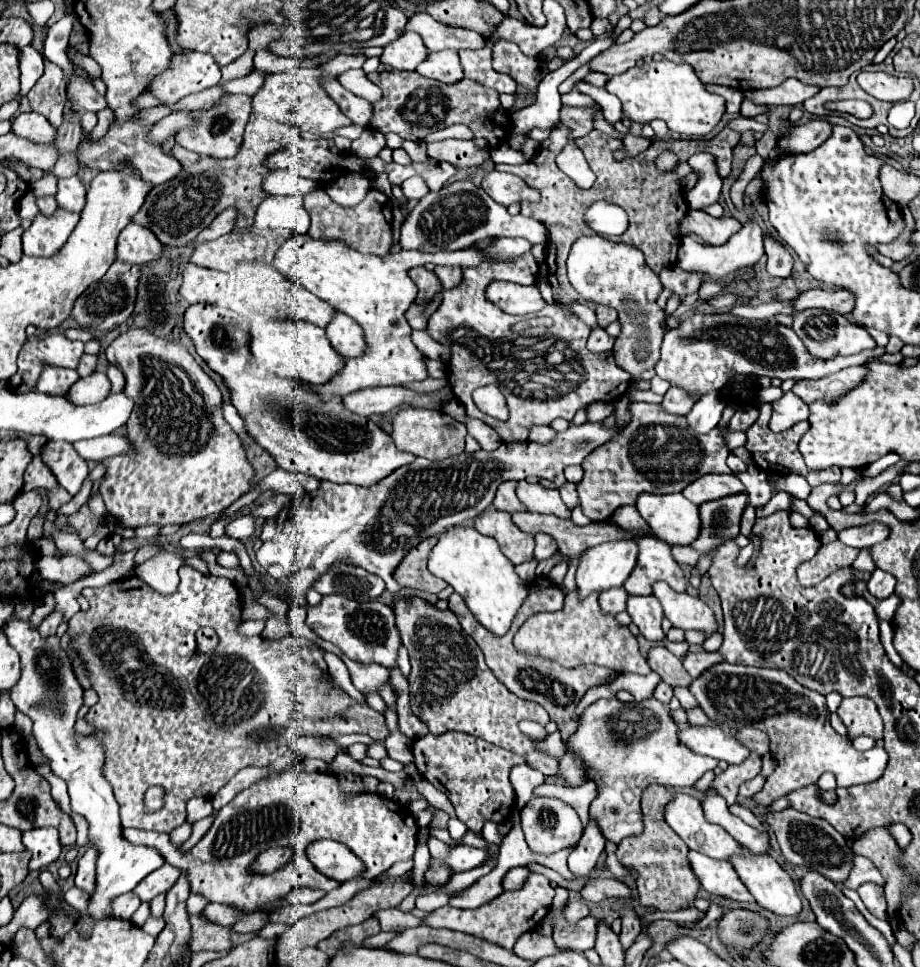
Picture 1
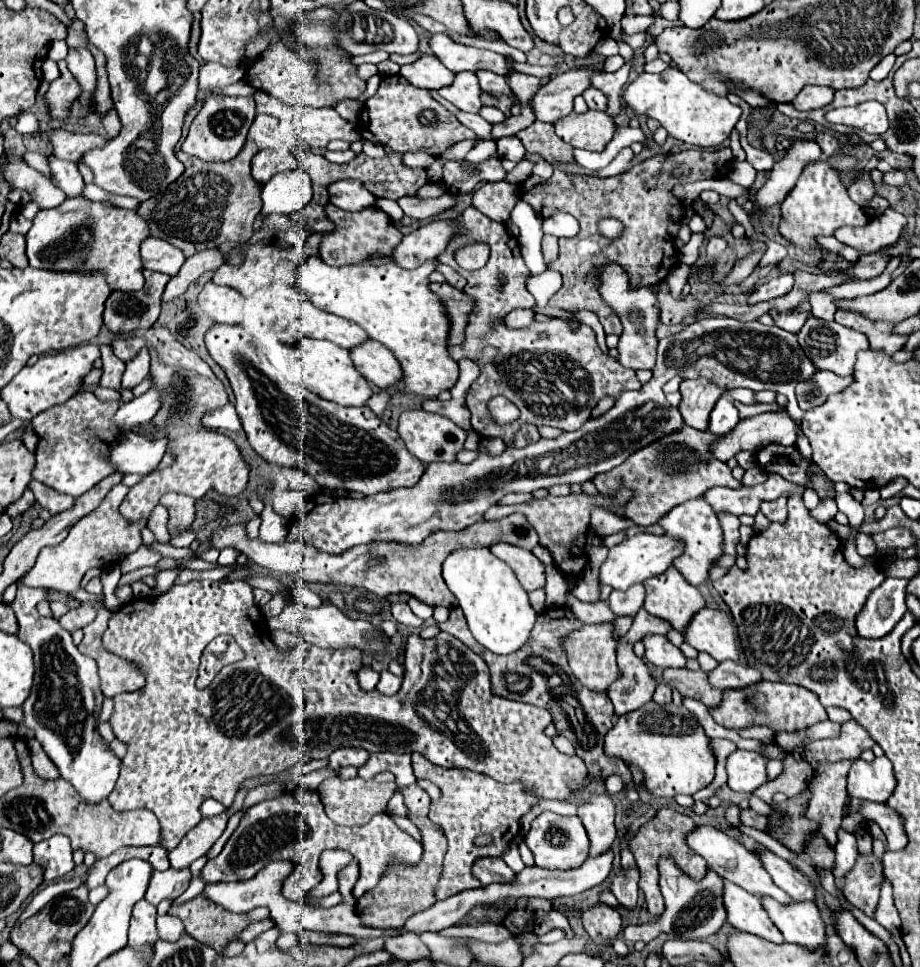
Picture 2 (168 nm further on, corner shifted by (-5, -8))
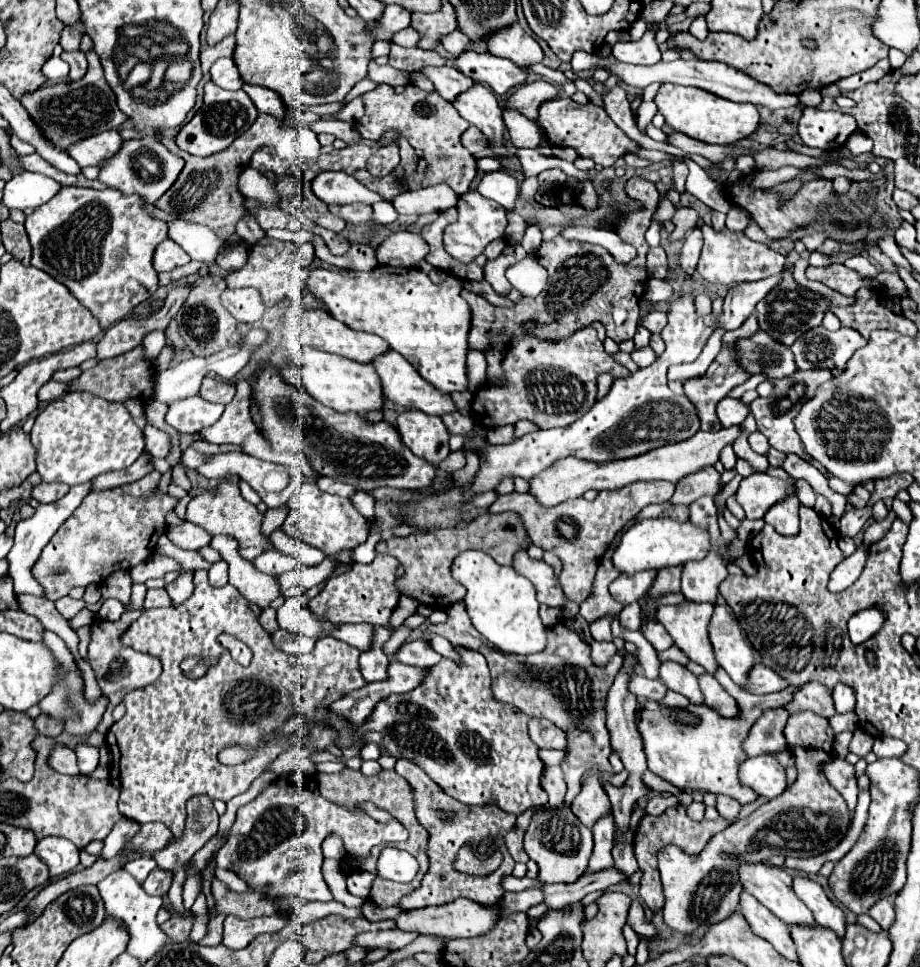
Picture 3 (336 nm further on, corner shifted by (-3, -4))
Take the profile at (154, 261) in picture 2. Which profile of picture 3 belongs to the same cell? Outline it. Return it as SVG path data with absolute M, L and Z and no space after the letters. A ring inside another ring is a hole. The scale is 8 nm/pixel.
M166 238L158 248L156 248L156 254L154 254L154 268L158 272L170 272L178 266L184 266L190 262L190 256L176 244L172 242L170 238Z

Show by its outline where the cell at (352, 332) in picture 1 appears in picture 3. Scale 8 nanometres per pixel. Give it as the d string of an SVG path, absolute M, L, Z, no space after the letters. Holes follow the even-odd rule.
M392 350L392 354L384 354L384 358L378 358L376 362L372 362L372 366L376 368L378 376L382 378L382 388L388 400L392 400L398 406L404 408L416 408L422 410L426 414L434 414L434 416L444 416L456 410L456 404L452 400L452 396L448 392L440 392L438 388L434 388L432 384L428 384L412 366L410 362L406 362L404 356L400 356L398 352Z

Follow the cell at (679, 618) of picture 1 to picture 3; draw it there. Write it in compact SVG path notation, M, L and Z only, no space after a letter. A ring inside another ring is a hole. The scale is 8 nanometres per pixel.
M722 606L714 608L712 622L708 626L716 660L728 672L736 686L748 686L748 674L754 668L754 648L738 626L738 620L732 616L731 609Z

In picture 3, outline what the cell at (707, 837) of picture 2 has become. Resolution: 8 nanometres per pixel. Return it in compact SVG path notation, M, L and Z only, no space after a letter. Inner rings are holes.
M744 864L744 866L740 866L738 874L744 884L744 890L748 894L756 896L782 922L786 922L790 926L816 926L816 920L814 920L810 908L794 894L792 876L784 868L776 868L776 866L768 866L768 864Z

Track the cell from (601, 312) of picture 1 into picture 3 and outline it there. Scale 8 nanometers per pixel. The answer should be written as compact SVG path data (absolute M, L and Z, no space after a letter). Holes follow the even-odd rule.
M632 176L626 184L628 198L644 204L642 210L626 214L622 220L614 220L616 232L638 250L638 256L628 264L620 266L614 258L600 246L566 240L562 236L544 242L536 252L538 262L548 270L548 286L536 298L522 298L512 308L496 308L482 296L464 290L464 300L472 306L472 334L470 334L470 348L488 352L494 344L492 338L504 334L502 350L506 350L524 330L528 324L544 326L544 340L562 340L570 338L574 332L590 326L592 322L602 322L606 326L608 336L614 342L624 342L636 334L638 318L640 318L640 296L644 294L648 272L646 272L646 254L648 242L644 238L650 218L658 206L660 194L656 186L644 178Z

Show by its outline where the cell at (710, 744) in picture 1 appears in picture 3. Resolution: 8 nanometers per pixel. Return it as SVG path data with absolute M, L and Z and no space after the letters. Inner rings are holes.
M756 756L742 762L740 780L768 800L780 796L788 788L786 770L774 756Z

